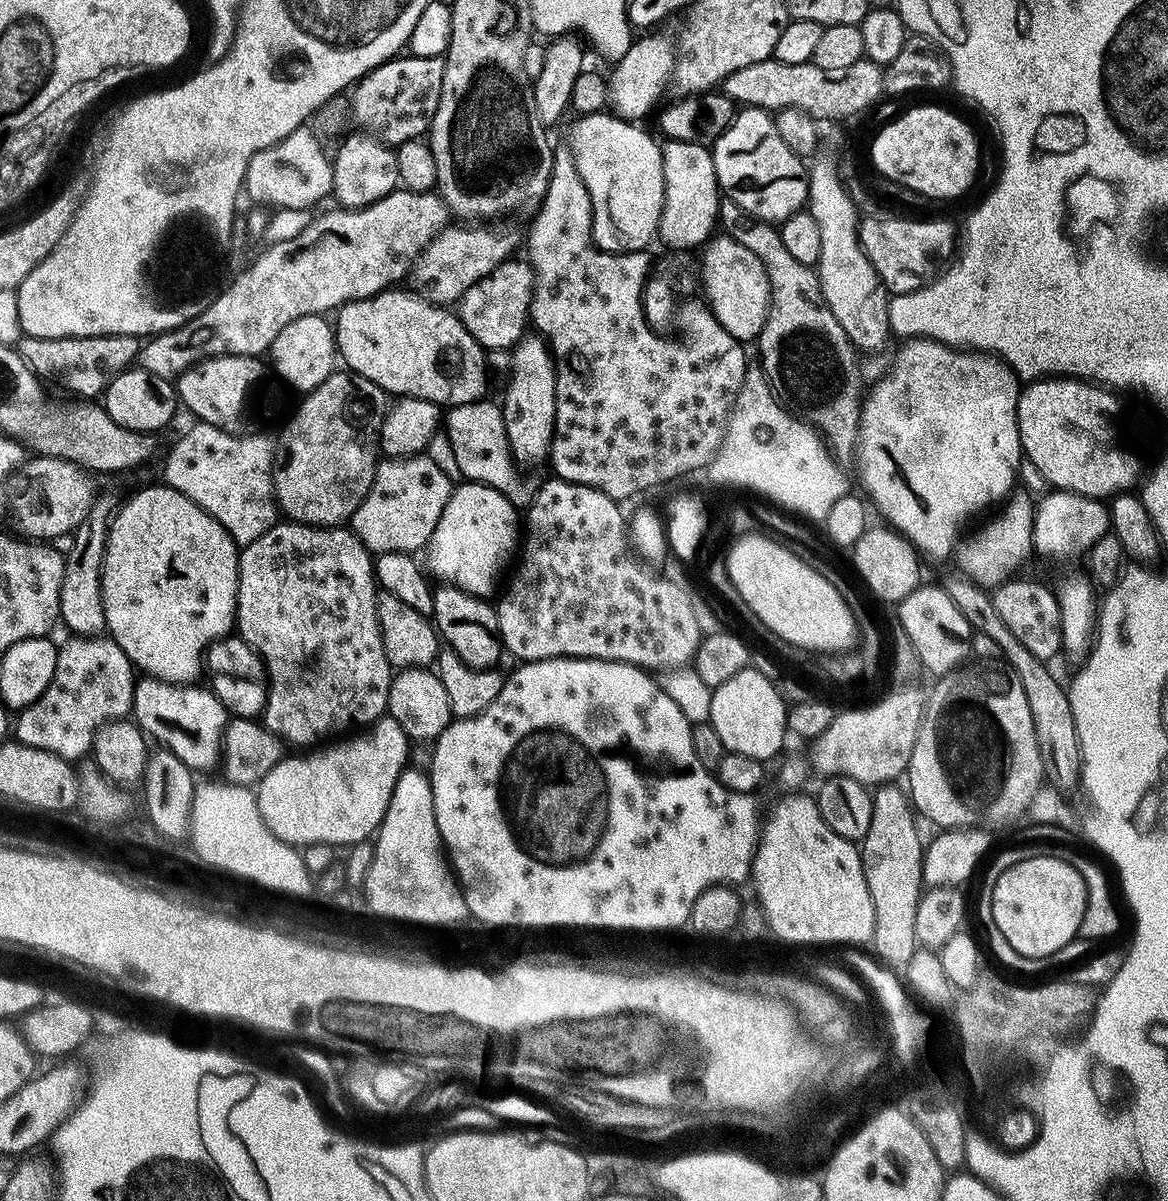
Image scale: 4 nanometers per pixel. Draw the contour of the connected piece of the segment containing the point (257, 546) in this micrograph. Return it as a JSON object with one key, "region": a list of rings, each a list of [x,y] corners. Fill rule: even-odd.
{"region":[[[284,518],[240,548],[234,628],[264,662],[268,697],[262,723],[275,736],[289,745],[316,746],[329,738],[363,730],[387,713],[394,669],[386,658],[377,595],[373,553],[348,526],[323,528]]]}

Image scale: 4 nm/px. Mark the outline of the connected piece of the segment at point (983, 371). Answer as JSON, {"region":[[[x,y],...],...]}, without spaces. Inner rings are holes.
{"region":[[[927,336],[908,338],[901,344],[904,345],[897,350],[896,357],[893,358],[892,365],[888,368],[888,373],[873,388],[871,385],[870,391],[864,397],[864,403],[860,409],[860,440],[856,444],[854,465],[856,464],[857,470],[860,471],[860,484],[868,491],[867,499],[871,507],[875,511],[877,508],[888,519],[885,521],[916,547],[917,553],[925,557],[928,555],[934,560],[944,560],[951,552],[953,555],[965,531],[963,530],[964,523],[971,516],[978,515],[983,508],[988,508],[991,504],[999,505],[1013,491],[1012,483],[1016,480],[1016,467],[1019,466],[1020,460],[1022,464],[1020,431],[1018,430],[1018,402],[1022,384],[1016,373],[999,356],[975,350],[952,348],[937,340],[929,340]],[[896,468],[904,480],[896,480]]]}

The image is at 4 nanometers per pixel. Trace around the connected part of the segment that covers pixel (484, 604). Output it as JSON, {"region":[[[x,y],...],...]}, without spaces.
{"region":[[[452,584],[437,587],[432,593],[434,610],[431,619],[443,643],[454,650],[471,668],[492,668],[499,665],[502,655],[498,614],[487,599],[471,596]]]}

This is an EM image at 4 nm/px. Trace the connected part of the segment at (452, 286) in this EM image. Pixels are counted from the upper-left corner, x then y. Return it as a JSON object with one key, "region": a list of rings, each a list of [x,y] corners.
{"region":[[[500,224],[496,229],[488,228],[492,226],[460,226],[464,228],[454,228],[447,226],[424,249],[421,250],[420,256],[417,257],[411,267],[410,281],[411,287],[415,289],[419,295],[423,296],[431,304],[439,304],[441,306],[452,306],[459,301],[461,296],[466,294],[466,290],[470,290],[470,286],[474,286],[474,282],[478,282],[482,278],[486,278],[486,274],[490,274],[498,265],[513,255],[512,252],[516,247],[521,247],[522,232],[519,232],[512,224]]]}

